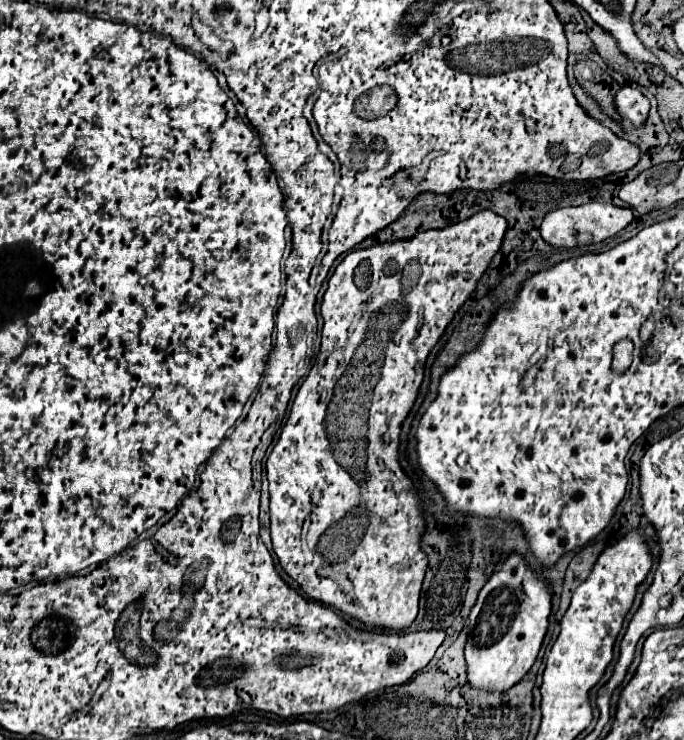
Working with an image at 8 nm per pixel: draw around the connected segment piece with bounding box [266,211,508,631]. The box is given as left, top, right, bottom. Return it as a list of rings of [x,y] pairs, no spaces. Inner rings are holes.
[[[492,211],[476,213],[474,217],[442,231],[432,229],[430,233],[418,233],[414,241],[394,241],[380,243],[370,249],[356,249],[344,257],[328,281],[328,289],[322,299],[322,347],[314,361],[320,363],[320,367],[312,365],[308,377],[300,385],[290,417],[266,461],[270,495],[269,530],[272,549],[280,567],[298,581],[310,599],[332,603],[336,611],[356,617],[368,625],[400,631],[418,615],[418,599],[428,559],[420,549],[424,533],[420,517],[422,501],[398,461],[400,429],[418,397],[424,377],[422,365],[426,363],[430,349],[438,343],[456,311],[462,309],[476,289],[476,283],[484,275],[484,261],[492,261],[500,251],[506,229],[508,221],[504,217]],[[362,261],[370,261],[372,269],[372,283],[364,291],[354,285],[354,269]],[[402,297],[408,309],[406,321],[404,305],[392,305]],[[368,321],[374,321],[374,325],[368,327]],[[314,487],[320,489],[320,501],[310,505]],[[308,513],[310,529],[302,537],[302,525]],[[328,525],[332,525],[332,533],[326,533]]]

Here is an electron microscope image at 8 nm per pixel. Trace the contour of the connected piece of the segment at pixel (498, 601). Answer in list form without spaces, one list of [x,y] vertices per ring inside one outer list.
[[[512,553],[490,575],[470,613],[470,635],[466,643],[468,681],[474,689],[508,691],[534,665],[552,611],[550,583],[536,575],[526,561]]]

